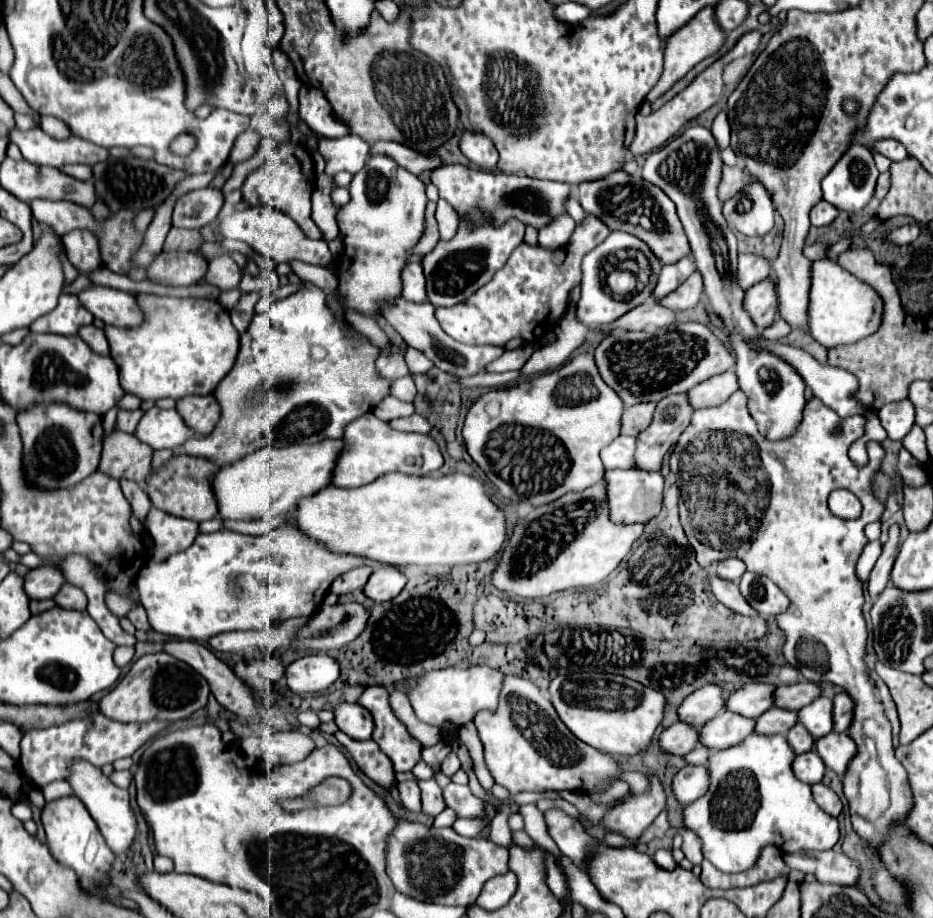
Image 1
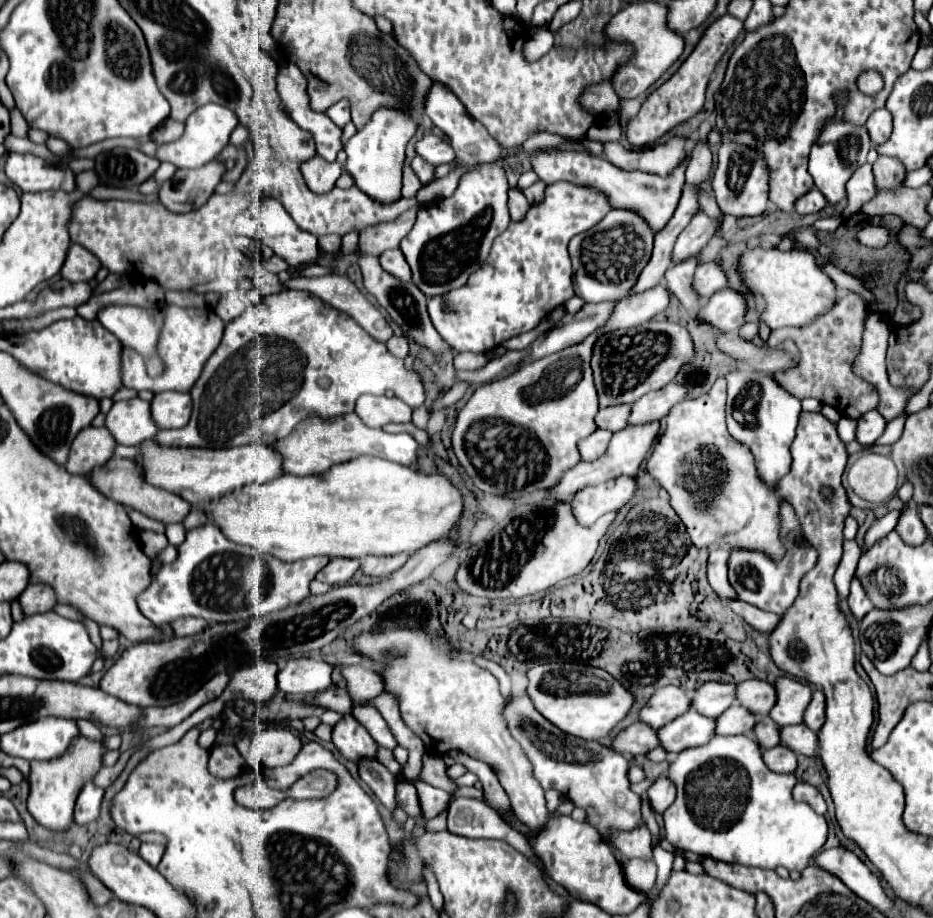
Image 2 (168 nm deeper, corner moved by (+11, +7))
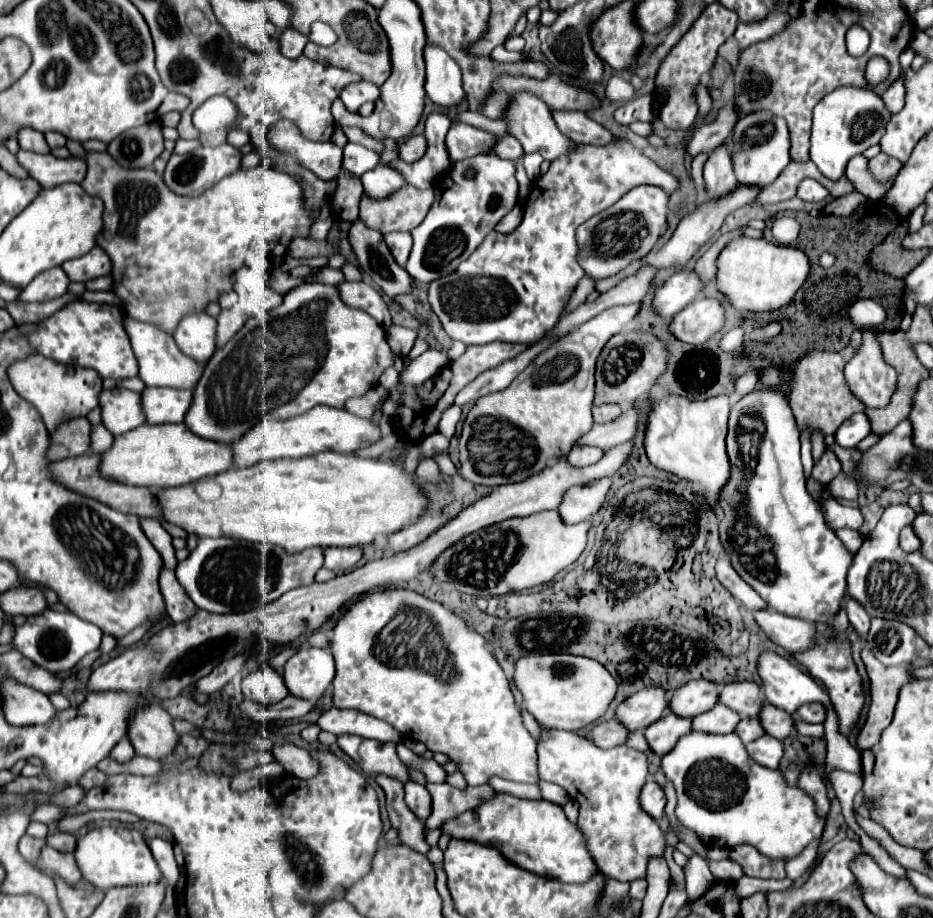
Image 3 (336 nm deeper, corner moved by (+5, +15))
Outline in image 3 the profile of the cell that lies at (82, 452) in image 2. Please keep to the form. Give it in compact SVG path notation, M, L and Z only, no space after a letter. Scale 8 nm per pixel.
M76 418L68 424L62 424L50 438L50 460L64 460L64 458L76 458L90 450L90 434L92 424L88 418Z

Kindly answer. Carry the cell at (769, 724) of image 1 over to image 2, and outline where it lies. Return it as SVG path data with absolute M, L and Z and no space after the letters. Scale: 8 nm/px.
M732 704L726 712L716 718L716 734L734 736L734 734L750 734L750 728L756 724L756 718L750 716L740 704Z

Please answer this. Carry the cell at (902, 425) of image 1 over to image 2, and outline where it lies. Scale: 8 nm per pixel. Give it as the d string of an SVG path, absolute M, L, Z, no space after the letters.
M870 410L866 412L866 416L862 416L858 420L858 426L856 426L856 440L862 444L862 446L870 446L876 442L876 438L884 432L884 426L886 422L882 420L882 416L878 416L876 410Z

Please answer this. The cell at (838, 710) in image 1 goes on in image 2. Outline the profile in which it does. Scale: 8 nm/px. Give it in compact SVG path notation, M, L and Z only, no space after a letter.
M814 690L812 702L804 710L804 724L814 732L818 732L824 724L824 708L826 708L824 702L826 702L826 698L822 696L822 690Z

